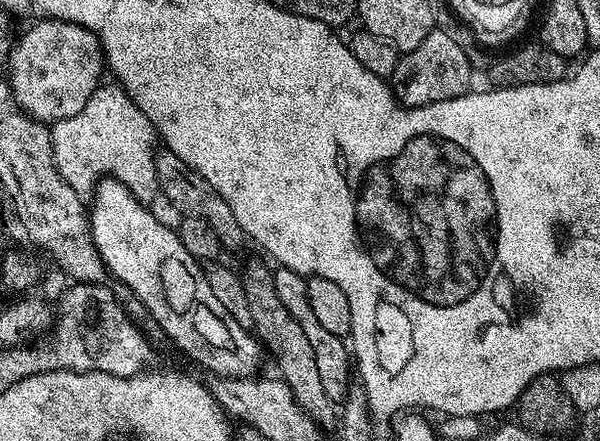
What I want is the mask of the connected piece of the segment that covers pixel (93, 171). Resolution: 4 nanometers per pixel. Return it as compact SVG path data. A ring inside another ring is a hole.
M102 83L87 99L87 107L71 119L52 122L53 158L59 175L74 191L82 195L92 194L98 181L108 175L123 182L146 203L159 196L155 175L155 134L153 124L135 107L127 91L116 83ZM154 141L154 145L153 145Z

